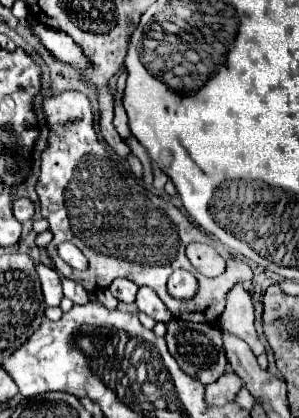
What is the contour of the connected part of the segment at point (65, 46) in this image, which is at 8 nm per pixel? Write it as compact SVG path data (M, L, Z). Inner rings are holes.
M36 25L32 29L34 35L40 37L42 45L56 57L60 59L64 65L70 65L77 71L82 71L90 66L90 61L86 59L82 48L76 45L70 37L66 37L64 33L58 33L58 31L52 31L44 25Z

